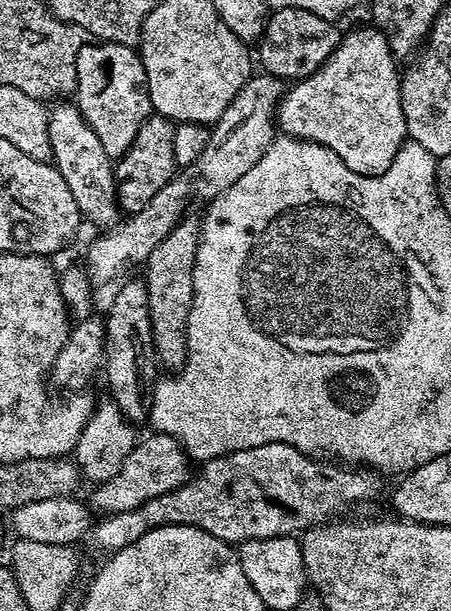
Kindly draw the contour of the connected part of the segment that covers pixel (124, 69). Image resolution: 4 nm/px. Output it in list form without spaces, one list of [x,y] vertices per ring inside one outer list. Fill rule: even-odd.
[[[95,40],[79,49],[77,88],[73,98],[112,160],[122,159],[124,152],[133,144],[141,124],[153,112],[143,61],[132,47],[116,42]]]

